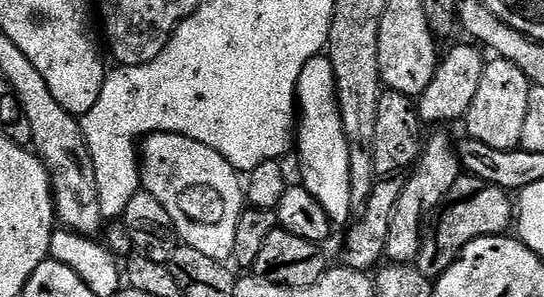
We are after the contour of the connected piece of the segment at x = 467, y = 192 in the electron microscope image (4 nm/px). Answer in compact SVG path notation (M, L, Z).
M467 173L461 174L461 177L458 181L454 181L454 189L450 189L450 193L446 193L446 197L440 202L439 207L436 208L434 214L431 216L430 219L430 226L425 230L424 236L422 237L422 249L420 250L419 257L416 258L414 266L417 267L417 269L420 270L422 274L427 277L427 279L431 279L433 281L440 278L440 275L442 273L446 273L446 269L450 269L450 265L454 265L454 261L457 257L460 256L462 253L462 249L466 245L470 245L470 241L474 241L478 237L490 237L491 235L503 235L505 232L507 232L509 229L508 226L513 226L514 223L514 203L512 200L512 203L510 200L509 192L504 191L500 187L492 187L490 184L488 184L486 181L482 181L481 179L476 179L472 175L469 175Z

